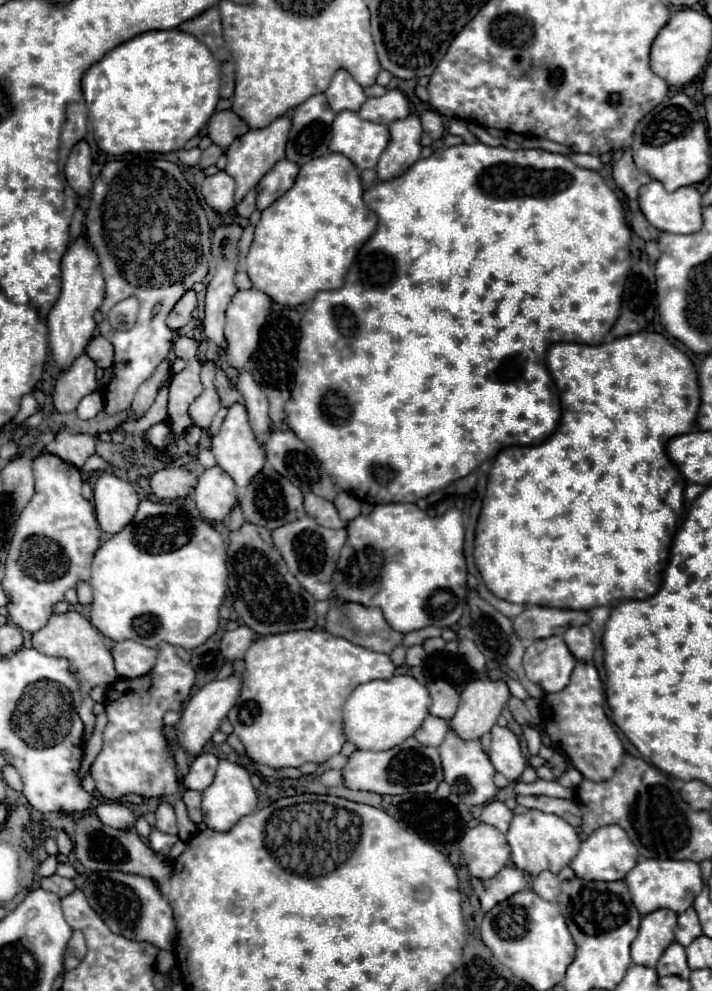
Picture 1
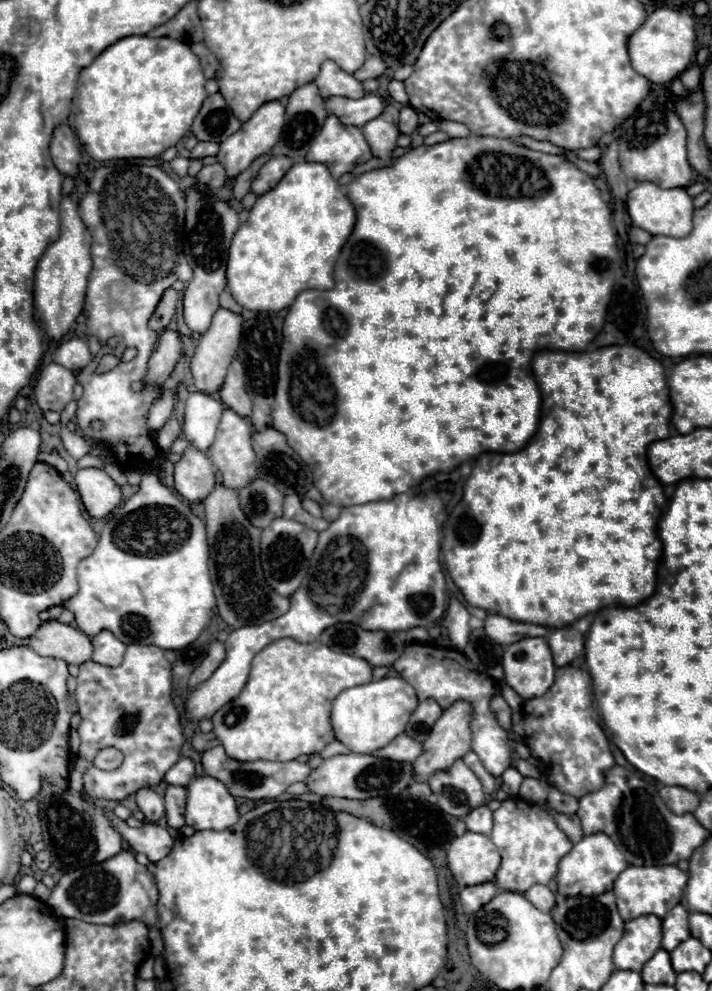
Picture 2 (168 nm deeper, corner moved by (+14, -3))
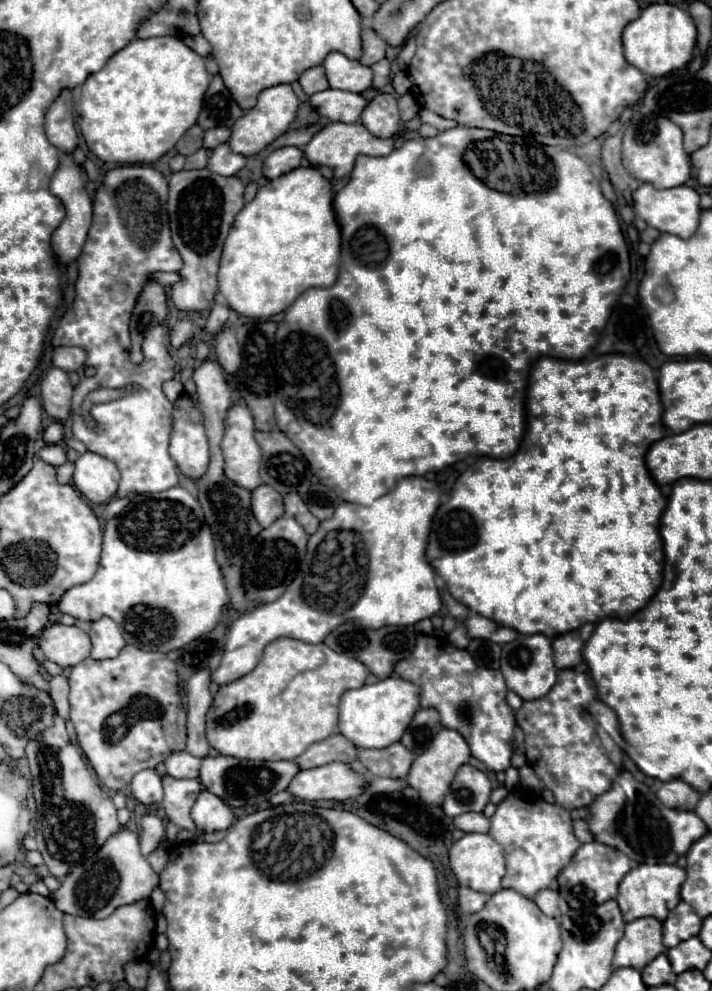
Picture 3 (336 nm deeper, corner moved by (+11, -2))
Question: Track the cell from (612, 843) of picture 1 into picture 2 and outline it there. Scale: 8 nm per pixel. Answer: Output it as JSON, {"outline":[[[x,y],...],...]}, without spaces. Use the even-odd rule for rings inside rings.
{"outline":[[[604,833],[586,835],[558,863],[558,873],[556,873],[558,893],[562,895],[600,895],[612,889],[614,879],[626,867],[628,867],[628,861],[624,859],[624,855],[620,855],[620,849],[612,843],[612,839],[608,839],[608,835]]]}

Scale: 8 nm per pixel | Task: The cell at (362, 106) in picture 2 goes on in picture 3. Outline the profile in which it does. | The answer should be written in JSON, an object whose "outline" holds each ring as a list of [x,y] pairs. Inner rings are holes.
{"outline":[[[323,90],[319,94],[313,94],[309,98],[311,108],[315,108],[321,116],[325,116],[331,122],[357,122],[363,108],[367,106],[367,100],[361,94],[345,92],[345,90]]]}

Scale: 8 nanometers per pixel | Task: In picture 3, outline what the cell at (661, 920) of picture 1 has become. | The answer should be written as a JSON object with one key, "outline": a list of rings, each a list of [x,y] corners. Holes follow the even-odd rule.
{"outline":[[[639,918],[625,926],[623,938],[617,942],[613,968],[631,966],[635,970],[643,970],[647,962],[663,954],[667,948],[663,946],[663,930],[657,918]]]}

